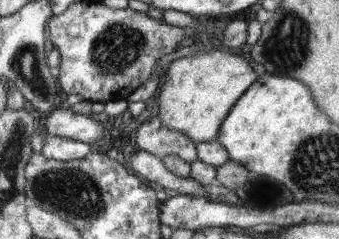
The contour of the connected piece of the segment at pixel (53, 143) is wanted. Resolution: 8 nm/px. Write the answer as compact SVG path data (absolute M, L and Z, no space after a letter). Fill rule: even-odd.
M48 135L44 139L41 151L49 160L71 162L75 159L84 159L95 150L97 150L97 146L94 144Z

